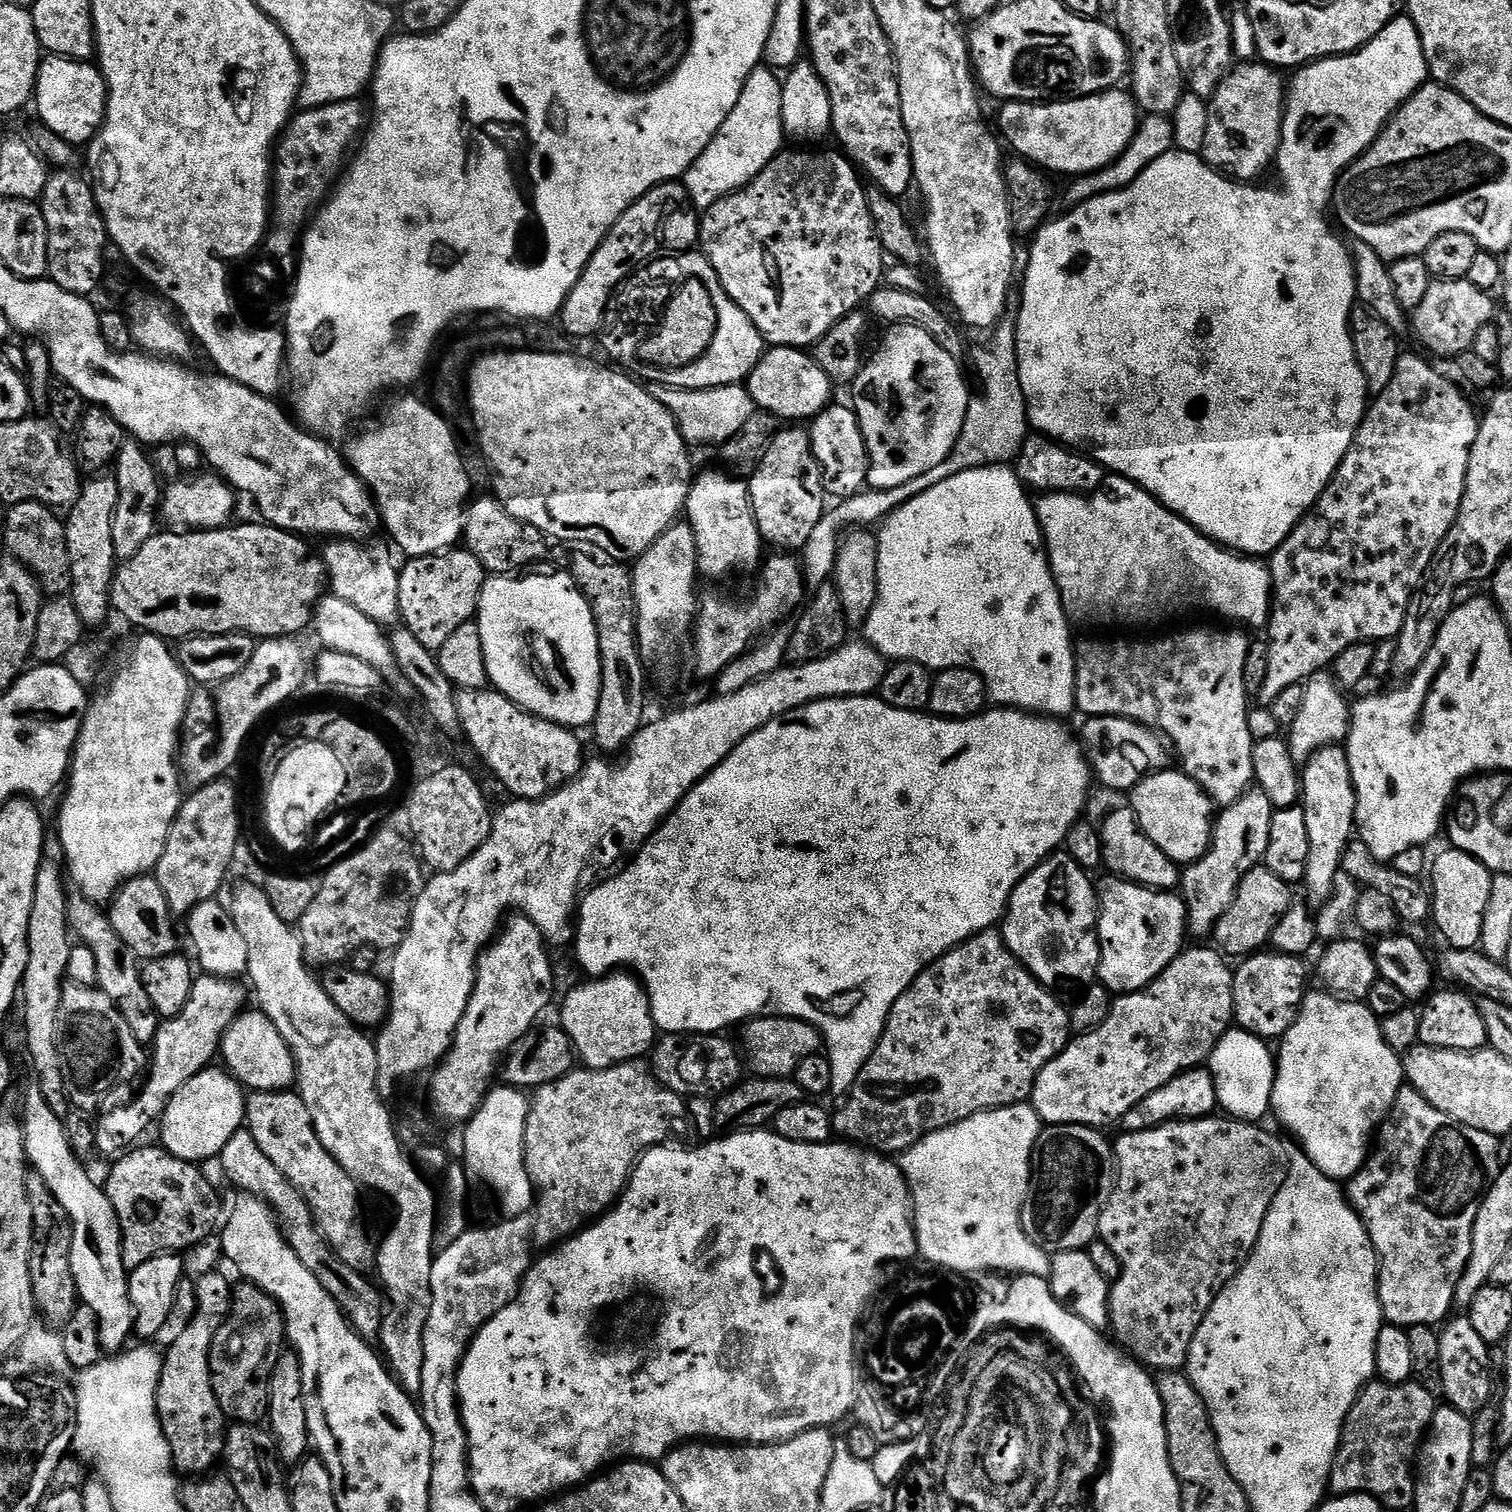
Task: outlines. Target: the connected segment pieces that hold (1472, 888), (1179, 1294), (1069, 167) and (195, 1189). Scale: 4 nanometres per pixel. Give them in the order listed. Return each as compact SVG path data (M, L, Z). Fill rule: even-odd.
M1449 847L1446 851L1434 856L1430 864L1430 899L1432 902L1432 922L1435 922L1441 934L1448 940L1447 945L1456 949L1476 948L1481 938L1482 919L1490 898L1490 882L1493 873L1473 855L1466 854L1460 848Z
M1213 1114L1207 1118L1199 1120L1185 1120L1183 1118L1174 1120L1166 1124L1159 1124L1157 1128L1150 1130L1142 1130L1141 1132L1124 1132L1120 1134L1117 1140L1114 1140L1114 1183L1112 1185L1112 1193L1104 1199L1104 1205L1100 1211L1100 1231L1098 1233L1099 1239L1106 1242L1106 1246L1110 1246L1110 1250L1114 1250L1114 1254L1118 1254L1118 1262L1120 1263L1120 1279L1111 1285L1110 1295L1108 1298L1108 1305L1112 1311L1110 1317L1110 1332L1118 1341L1119 1347L1123 1348L1125 1352L1131 1354L1135 1359L1139 1360L1141 1364L1147 1366L1152 1370L1159 1370L1160 1372L1170 1372L1173 1370L1180 1370L1188 1363L1188 1355L1190 1354L1190 1346L1194 1342L1194 1334L1198 1330L1198 1326L1202 1326L1204 1315L1210 1310L1210 1306L1214 1302L1214 1298L1223 1288L1232 1281L1240 1272L1241 1266L1248 1261L1248 1255L1254 1250L1254 1246L1258 1242L1258 1238L1262 1234L1262 1222L1266 1218L1266 1214L1270 1210L1270 1206L1274 1202L1274 1198L1278 1194L1278 1190L1282 1186L1282 1182L1288 1177L1288 1165L1290 1163L1290 1155L1284 1149L1284 1144L1272 1132L1267 1132L1266 1129L1260 1128L1259 1123L1249 1122L1246 1120L1237 1120L1235 1118L1223 1118L1219 1120L1219 1115Z
M1120 91L1056 98L1051 102L1005 103L1000 112L999 135L1006 144L1008 139L1017 157L1049 173L1069 172L1069 177L1075 178L1081 174L1097 172L1113 163L1136 134L1138 107L1127 91Z
M136 1146L115 1161L106 1191L120 1223L122 1262L131 1270L155 1256L180 1254L200 1244L222 1220L222 1196L204 1177L203 1167L170 1154L162 1146Z

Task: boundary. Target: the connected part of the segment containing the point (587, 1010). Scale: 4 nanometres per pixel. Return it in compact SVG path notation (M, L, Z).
M617 970L599 978L588 978L577 988L572 988L564 996L560 1004L559 1027L570 1038L572 1050L579 1063L586 1068L606 1070L619 1064L631 1064L647 1057L651 1053L657 1039L656 1020L652 1017L652 1003L648 997L648 989L631 971Z

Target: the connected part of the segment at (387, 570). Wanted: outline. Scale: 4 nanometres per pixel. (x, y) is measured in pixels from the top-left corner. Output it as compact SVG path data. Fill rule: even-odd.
M333 539L322 548L324 565L328 567L328 580L331 595L350 602L350 606L358 606L366 618L378 622L382 626L392 626L400 620L400 599L398 598L398 582L400 568L392 557L393 549L376 542L359 540Z

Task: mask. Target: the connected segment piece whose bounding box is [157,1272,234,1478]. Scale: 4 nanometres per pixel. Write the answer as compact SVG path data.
M208 1272L204 1277L196 1280L196 1313L186 1330L166 1350L164 1366L157 1388L157 1414L160 1416L161 1429L165 1432L166 1441L170 1446L173 1466L177 1473L188 1478L200 1478L211 1473L215 1464L221 1463L224 1454L224 1438L226 1435L226 1417L220 1408L218 1398L214 1394L212 1385L212 1371L210 1370L210 1354L212 1340L216 1332L224 1323L224 1318L232 1308L234 1284L231 1284L220 1272Z

